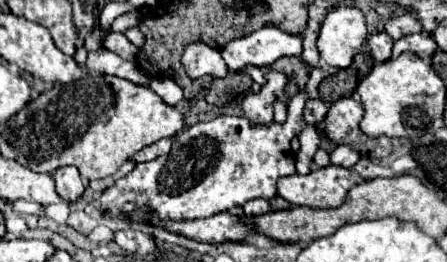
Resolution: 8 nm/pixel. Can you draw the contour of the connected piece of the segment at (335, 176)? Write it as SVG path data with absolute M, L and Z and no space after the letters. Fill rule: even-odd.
M328 165L308 175L288 175L278 179L278 195L292 205L330 209L344 203L346 193L356 183L350 181L350 171Z

